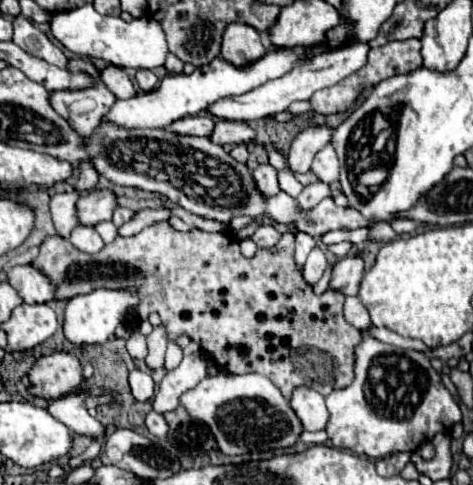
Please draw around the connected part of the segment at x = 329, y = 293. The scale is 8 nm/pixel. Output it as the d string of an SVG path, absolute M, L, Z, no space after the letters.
M168 222L144 228L130 238L118 236L96 254L78 252L66 238L58 236L46 238L38 250L32 266L42 270L42 274L54 282L54 300L70 300L76 294L88 294L98 288L138 290L142 302L138 304L138 310L130 310L128 314L126 322L130 328L146 322L148 314L156 310L170 340L176 340L182 334L190 340L198 340L202 352L216 362L222 372L258 372L270 378L274 386L282 390L284 398L290 398L298 386L308 386L328 396L332 390L346 388L354 380L354 348L360 344L362 334L344 320L342 292L328 288L318 296L304 280L302 270L294 260L292 232L286 232L274 248L258 248L252 258L242 256L238 240L232 234L206 234L200 230L178 232Z

